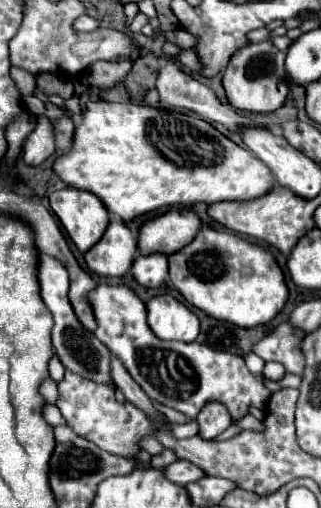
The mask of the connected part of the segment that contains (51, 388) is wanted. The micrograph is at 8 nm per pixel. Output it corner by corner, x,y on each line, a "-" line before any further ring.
47,377
47,379
41,383
39,393
41,393
41,397
43,397
47,403
55,403
55,399
57,399
57,383
55,383
51,377

